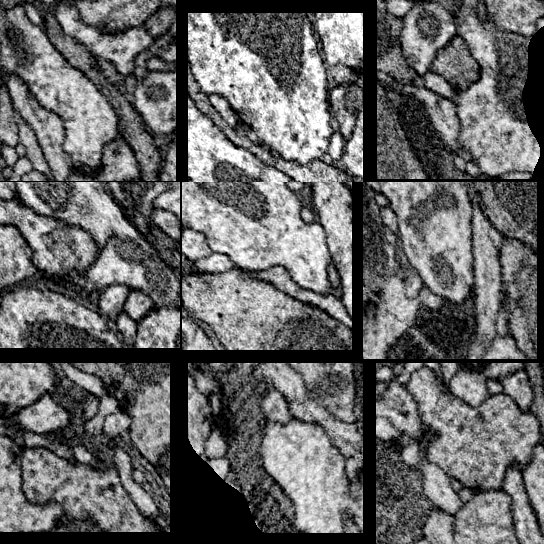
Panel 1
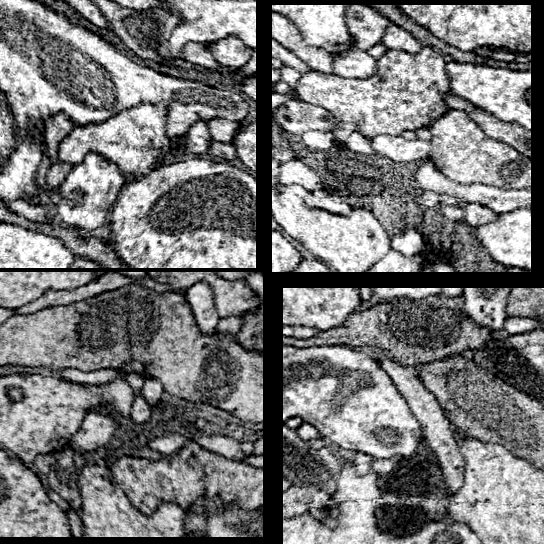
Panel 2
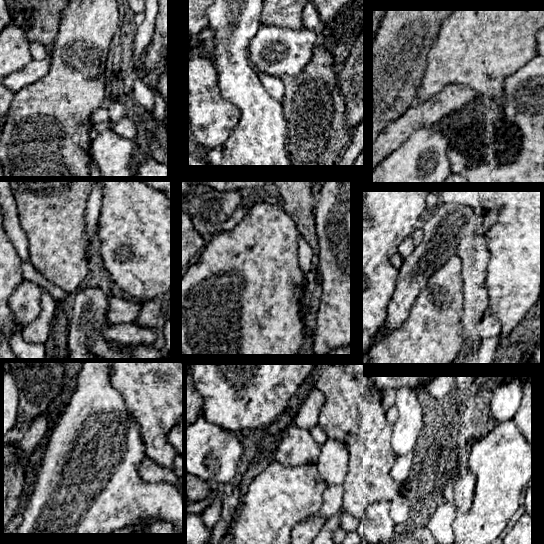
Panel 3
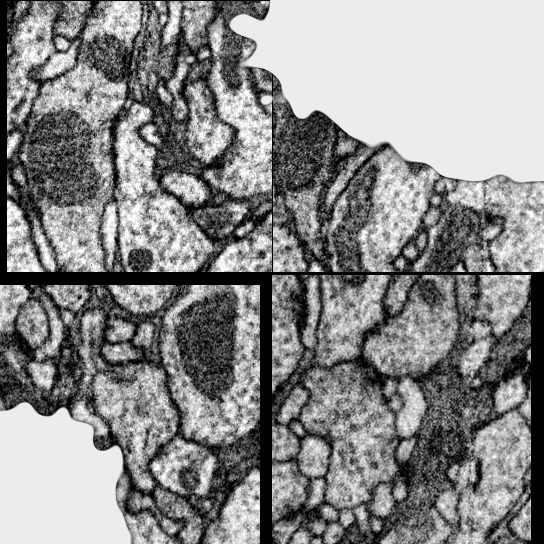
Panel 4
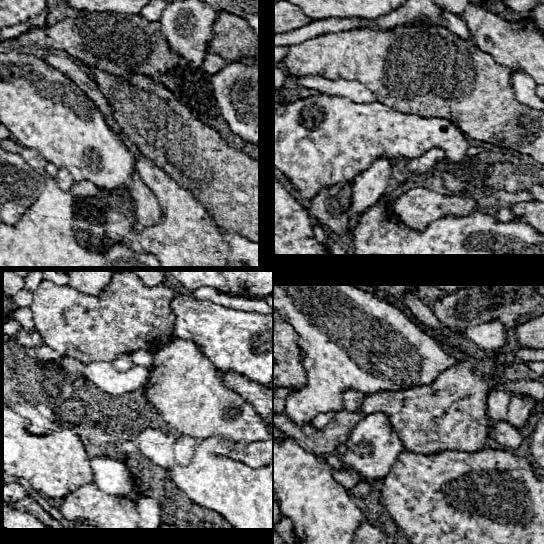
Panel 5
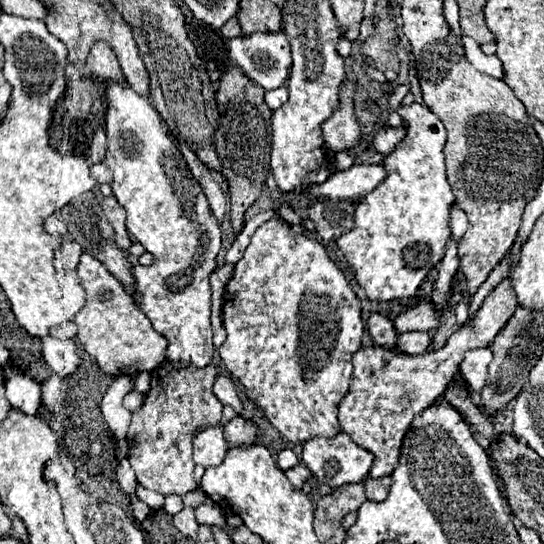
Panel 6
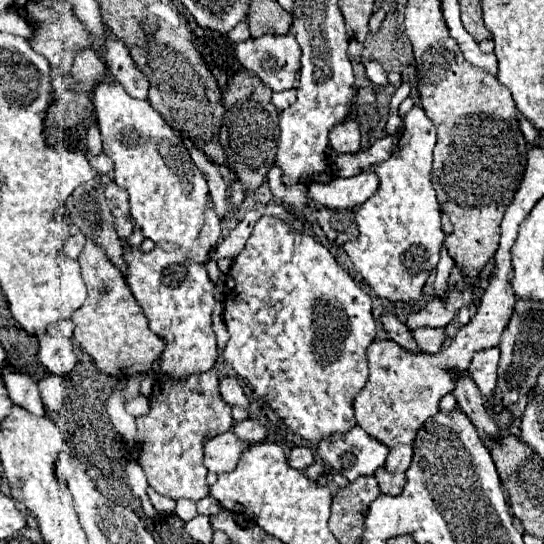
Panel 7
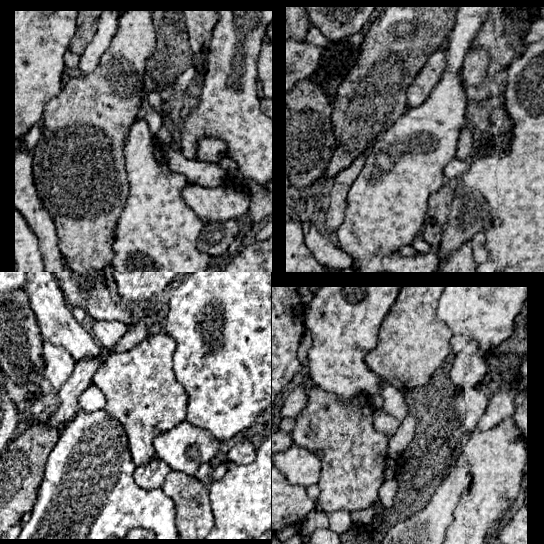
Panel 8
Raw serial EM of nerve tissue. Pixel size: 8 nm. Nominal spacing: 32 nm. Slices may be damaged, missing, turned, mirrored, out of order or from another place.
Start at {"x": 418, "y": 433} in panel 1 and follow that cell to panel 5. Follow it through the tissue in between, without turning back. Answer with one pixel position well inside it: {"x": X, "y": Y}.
{"x": 27, "y": 340}

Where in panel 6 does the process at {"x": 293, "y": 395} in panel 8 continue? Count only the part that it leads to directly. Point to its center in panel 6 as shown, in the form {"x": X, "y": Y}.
{"x": 225, "y": 392}

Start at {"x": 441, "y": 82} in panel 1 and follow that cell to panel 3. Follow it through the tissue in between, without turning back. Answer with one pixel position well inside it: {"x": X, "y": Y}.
{"x": 311, "y": 21}

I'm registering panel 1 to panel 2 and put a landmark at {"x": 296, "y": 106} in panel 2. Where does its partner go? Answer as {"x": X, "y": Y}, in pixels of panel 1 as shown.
{"x": 397, "y": 389}

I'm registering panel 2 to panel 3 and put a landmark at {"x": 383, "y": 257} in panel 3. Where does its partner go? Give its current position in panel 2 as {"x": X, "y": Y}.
{"x": 301, "y": 408}

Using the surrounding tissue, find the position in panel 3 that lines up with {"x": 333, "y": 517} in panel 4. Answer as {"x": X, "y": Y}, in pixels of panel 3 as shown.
{"x": 351, "y": 525}

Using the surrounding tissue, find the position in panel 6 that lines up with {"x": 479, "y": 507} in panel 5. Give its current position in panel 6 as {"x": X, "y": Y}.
{"x": 301, "y": 342}

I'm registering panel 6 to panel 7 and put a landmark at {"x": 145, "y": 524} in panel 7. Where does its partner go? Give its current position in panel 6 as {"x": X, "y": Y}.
{"x": 133, "y": 519}

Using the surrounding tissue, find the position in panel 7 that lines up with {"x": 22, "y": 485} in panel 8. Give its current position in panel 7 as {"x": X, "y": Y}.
{"x": 520, "y": 490}

